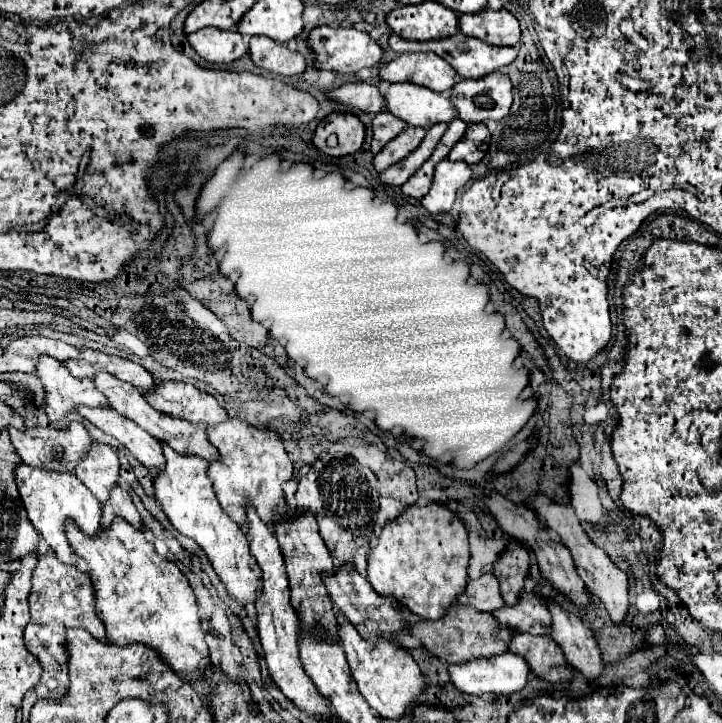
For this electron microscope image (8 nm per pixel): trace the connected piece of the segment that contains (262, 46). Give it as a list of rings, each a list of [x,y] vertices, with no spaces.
[[[268,37],[250,39],[250,57],[256,65],[280,75],[300,75],[306,69],[306,59],[300,51],[292,51]]]

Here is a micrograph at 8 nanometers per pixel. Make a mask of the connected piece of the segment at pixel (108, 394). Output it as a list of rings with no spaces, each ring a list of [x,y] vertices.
[[[100,371],[100,375],[96,375],[96,379],[92,379],[96,383],[96,389],[108,399],[110,407],[114,407],[120,415],[136,421],[142,429],[146,429],[152,437],[168,443],[174,451],[182,453],[182,455],[198,455],[202,459],[218,459],[218,451],[214,445],[208,443],[208,437],[204,431],[200,431],[200,427],[192,427],[192,423],[184,423],[184,419],[172,419],[172,415],[164,415],[162,411],[156,411],[154,407],[150,407],[144,397],[140,395],[140,391],[136,391],[136,387],[132,387],[130,383],[124,383],[120,379],[116,379],[114,375],[108,375],[104,371]]]

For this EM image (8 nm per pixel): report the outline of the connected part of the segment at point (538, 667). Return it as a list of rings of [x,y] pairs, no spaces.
[[[516,633],[510,639],[508,651],[524,657],[524,661],[530,663],[530,669],[550,683],[568,679],[572,673],[570,665],[562,655],[560,645],[556,645],[548,635]]]

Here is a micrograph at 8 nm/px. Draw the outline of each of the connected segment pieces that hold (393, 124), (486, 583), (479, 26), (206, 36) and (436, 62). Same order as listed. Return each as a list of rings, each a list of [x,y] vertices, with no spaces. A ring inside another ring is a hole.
[[[382,111],[382,113],[374,115],[372,129],[374,129],[374,137],[372,137],[372,153],[378,153],[390,139],[394,139],[400,131],[406,129],[406,123],[400,121],[400,119],[396,119],[392,113]]]
[[[484,573],[478,579],[470,579],[466,591],[458,599],[462,605],[472,605],[478,611],[488,611],[488,613],[504,607],[504,599],[500,597],[498,591],[498,581],[492,573]]]
[[[484,9],[480,13],[460,15],[458,25],[464,35],[472,35],[486,43],[506,45],[506,47],[514,47],[520,41],[522,33],[518,19],[506,9],[500,11]]]
[[[204,27],[196,33],[190,33],[188,41],[202,59],[216,65],[230,63],[248,53],[248,45],[236,29],[220,31],[218,27]]]
[[[432,51],[402,53],[380,69],[380,77],[388,83],[416,83],[438,93],[446,93],[456,85],[456,71]]]

